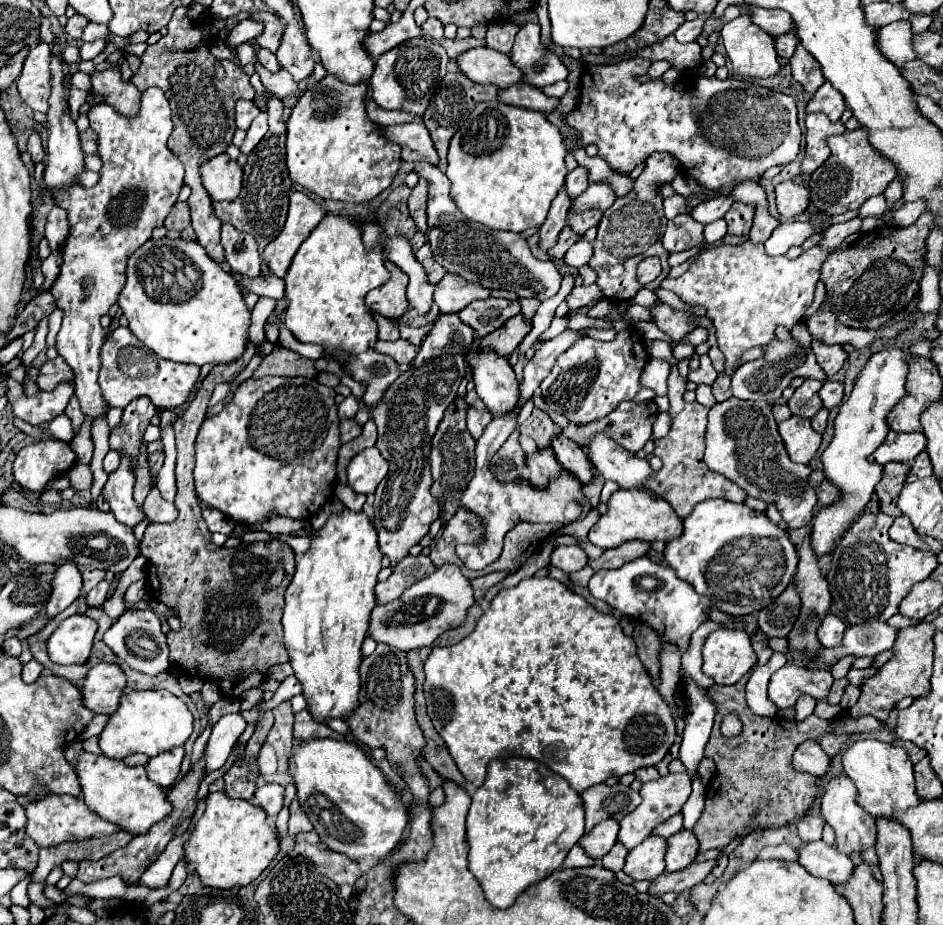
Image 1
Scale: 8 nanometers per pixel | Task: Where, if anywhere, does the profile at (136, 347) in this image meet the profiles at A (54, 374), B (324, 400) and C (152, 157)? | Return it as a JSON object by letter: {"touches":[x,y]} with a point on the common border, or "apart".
{"A":"apart","B":"apart","C":{"touches":[98,375]}}

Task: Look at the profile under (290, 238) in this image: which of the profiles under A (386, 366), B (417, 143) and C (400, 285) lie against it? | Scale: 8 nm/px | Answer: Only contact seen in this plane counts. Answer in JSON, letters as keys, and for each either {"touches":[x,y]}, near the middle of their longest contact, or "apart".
{"A":{"touches":[302,244]},"B":"apart","C":"apart"}

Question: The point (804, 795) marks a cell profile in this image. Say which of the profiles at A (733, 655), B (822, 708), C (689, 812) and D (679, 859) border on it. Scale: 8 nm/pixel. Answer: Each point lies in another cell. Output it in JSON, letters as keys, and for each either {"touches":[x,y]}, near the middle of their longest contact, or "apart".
{"A":{"touches":[732,683]},"B":{"touches":[821,717]},"C":{"touches":[702,808]},"D":{"touches":[697,839]}}

